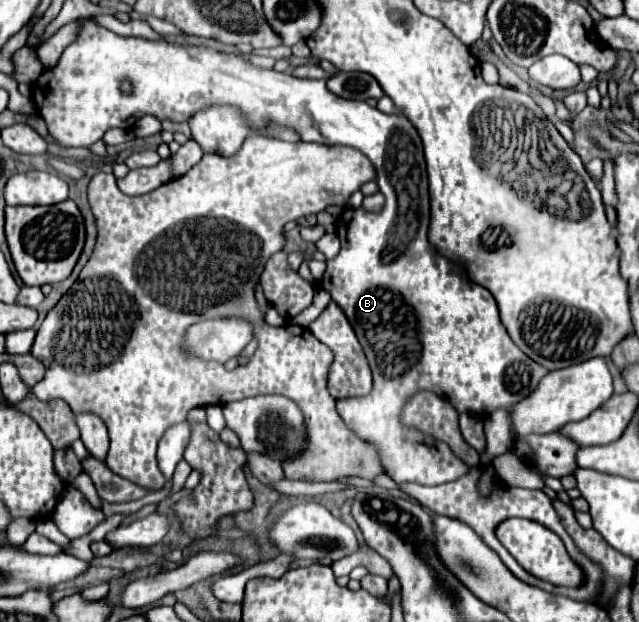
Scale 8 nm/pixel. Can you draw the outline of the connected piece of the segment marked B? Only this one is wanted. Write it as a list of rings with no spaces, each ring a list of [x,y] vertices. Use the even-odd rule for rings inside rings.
[[[80,19],[78,23],[80,27],[78,27],[76,39],[62,51],[54,67],[42,71],[42,75],[36,79],[32,87],[32,101],[40,117],[46,121],[50,135],[56,137],[66,147],[88,147],[98,139],[102,139],[102,135],[108,129],[131,129],[131,121],[134,123],[144,115],[152,115],[158,121],[182,123],[194,117],[198,109],[206,109],[206,105],[232,105],[242,113],[242,117],[246,117],[252,133],[260,133],[268,125],[276,123],[300,133],[302,141],[316,141],[326,145],[348,145],[348,147],[360,149],[376,165],[376,173],[378,173],[376,183],[386,197],[386,205],[380,213],[366,213],[360,207],[360,209],[342,213],[338,217],[336,229],[338,229],[338,239],[342,243],[342,251],[338,253],[336,259],[328,261],[324,279],[320,281],[320,287],[332,295],[332,299],[346,313],[350,325],[354,325],[352,329],[366,353],[366,359],[374,377],[374,391],[368,393],[366,397],[337,400],[336,408],[340,417],[344,419],[346,425],[350,425],[354,433],[360,433],[362,439],[366,437],[368,441],[378,445],[382,465],[396,483],[418,483],[418,485],[400,485],[406,495],[414,497],[422,507],[426,507],[434,515],[458,519],[468,527],[472,527],[476,535],[480,535],[480,539],[498,553],[502,563],[520,581],[548,593],[558,593],[574,601],[592,601],[594,605],[598,605],[596,603],[598,593],[602,593],[602,567],[580,553],[580,549],[564,531],[550,499],[542,491],[504,487],[504,489],[494,489],[490,497],[480,497],[476,489],[480,467],[470,469],[462,459],[454,457],[454,453],[446,443],[434,441],[432,436],[406,428],[406,425],[402,425],[400,421],[402,405],[418,391],[432,391],[448,399],[450,405],[458,409],[458,413],[468,411],[468,413],[486,415],[498,407],[504,407],[508,411],[522,397],[530,395],[540,383],[540,379],[548,373],[542,365],[532,361],[512,343],[504,325],[500,323],[498,307],[490,291],[478,283],[466,281],[462,267],[458,267],[452,261],[450,263],[442,261],[444,257],[438,257],[432,245],[428,243],[428,237],[426,237],[428,221],[430,221],[428,177],[426,177],[422,141],[418,137],[418,131],[414,131],[414,125],[410,125],[410,121],[406,121],[404,115],[398,115],[398,113],[386,115],[364,101],[342,99],[330,93],[326,89],[326,81],[322,79],[320,81],[298,79],[288,73],[256,67],[242,55],[222,53],[204,45],[180,45],[180,43],[168,43],[168,41],[150,41],[142,37],[122,37],[94,23],[92,19]],[[124,81],[128,81],[132,87],[128,95],[122,93],[120,89]],[[510,517],[524,517],[552,531],[560,531],[560,539],[564,541],[568,555],[584,569],[584,575],[586,575],[584,585],[578,589],[556,587],[524,571],[516,563],[516,559],[508,551],[504,551],[504,547],[494,535],[496,527]]]

